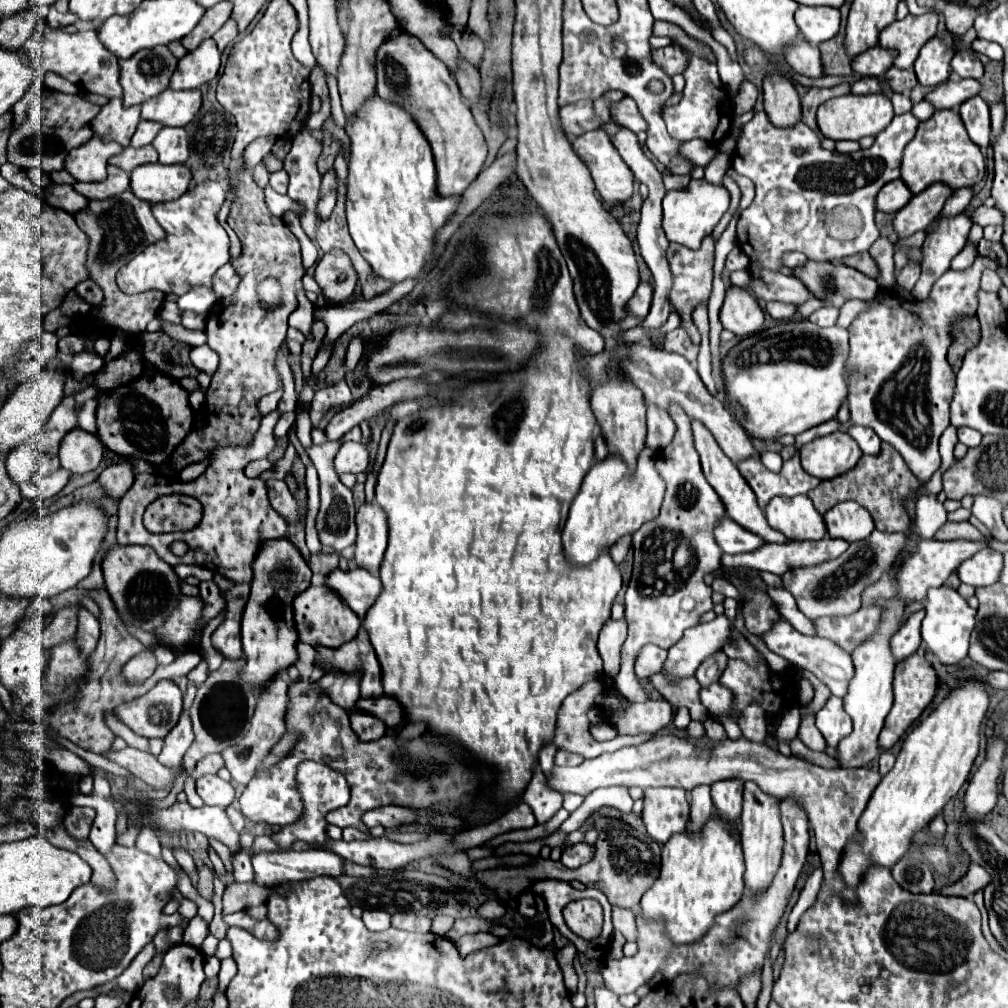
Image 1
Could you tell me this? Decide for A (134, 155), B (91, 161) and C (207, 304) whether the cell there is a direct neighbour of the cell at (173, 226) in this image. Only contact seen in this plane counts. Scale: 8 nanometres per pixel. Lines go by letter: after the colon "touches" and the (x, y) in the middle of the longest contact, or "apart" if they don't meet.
A: apart
B: apart
C: touches (194, 286)

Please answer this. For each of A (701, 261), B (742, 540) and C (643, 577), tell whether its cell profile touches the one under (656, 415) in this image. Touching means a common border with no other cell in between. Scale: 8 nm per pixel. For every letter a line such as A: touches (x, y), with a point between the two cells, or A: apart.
A: apart
B: apart
C: touches (674, 433)

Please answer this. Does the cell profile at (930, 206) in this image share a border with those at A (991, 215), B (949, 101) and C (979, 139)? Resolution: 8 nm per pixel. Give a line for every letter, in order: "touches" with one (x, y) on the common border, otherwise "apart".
A: apart
B: apart
C: apart

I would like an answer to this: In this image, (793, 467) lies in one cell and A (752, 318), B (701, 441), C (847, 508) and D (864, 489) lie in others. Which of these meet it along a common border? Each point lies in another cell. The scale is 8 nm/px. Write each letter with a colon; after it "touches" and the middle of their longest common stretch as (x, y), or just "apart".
A: apart
B: touches (749, 487)
C: apart
D: touches (813, 488)

